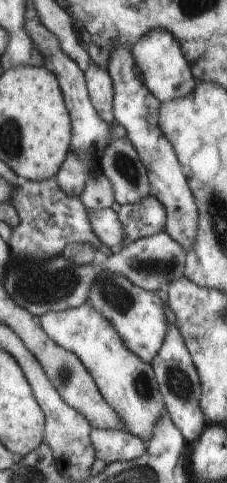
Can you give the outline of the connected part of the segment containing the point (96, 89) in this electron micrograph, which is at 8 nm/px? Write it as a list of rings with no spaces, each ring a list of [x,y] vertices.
[[[93,66],[85,72],[87,76],[87,90],[91,96],[91,104],[97,110],[97,114],[107,122],[115,122],[113,112],[113,98],[115,98],[115,82],[111,78],[111,72],[101,66]]]

